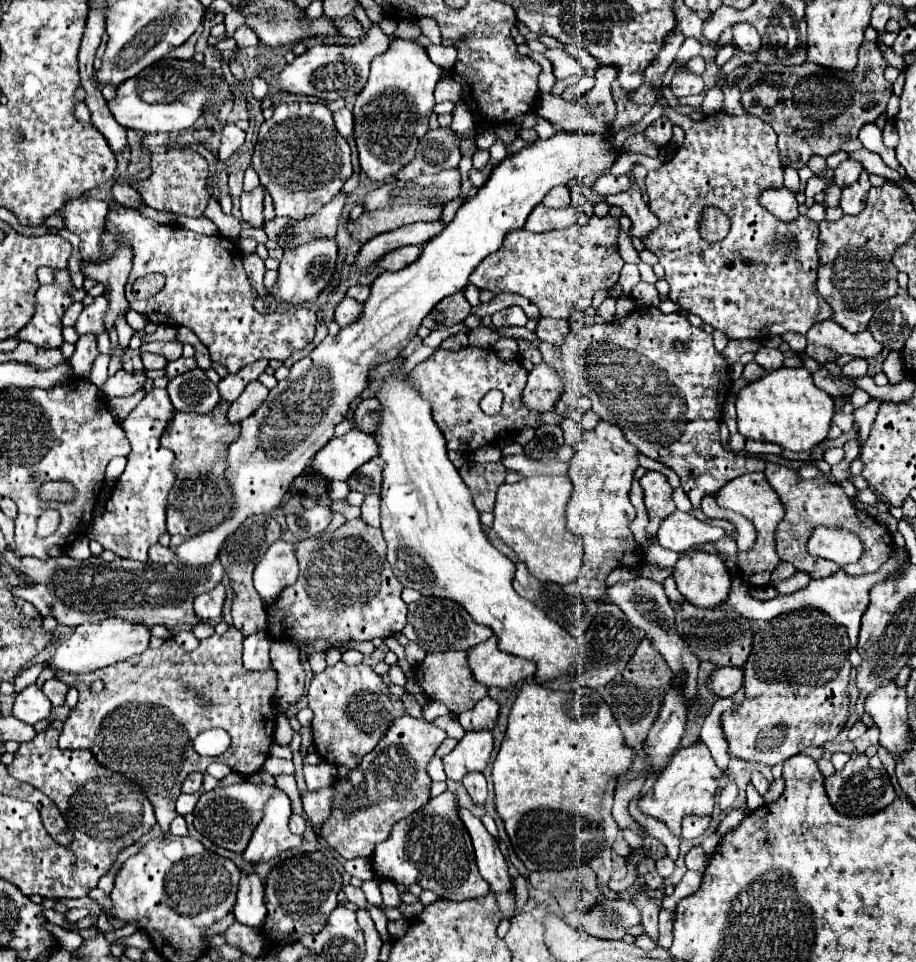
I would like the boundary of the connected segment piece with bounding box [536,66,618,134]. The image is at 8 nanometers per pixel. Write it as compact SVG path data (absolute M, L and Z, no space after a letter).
M600 66L594 74L596 86L576 102L564 102L560 96L554 94L542 94L538 102L538 116L546 118L556 130L566 130L566 132L588 132L588 134L606 134L610 130L610 124L616 114L616 104L612 96L612 82L616 80L618 68L614 66Z

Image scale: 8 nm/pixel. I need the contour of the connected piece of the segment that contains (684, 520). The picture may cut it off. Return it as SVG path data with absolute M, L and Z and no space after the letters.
M676 510L672 516L668 516L662 522L656 538L662 548L682 554L682 552L690 550L694 544L724 538L724 530L720 526L712 526L708 522L696 520L688 512Z

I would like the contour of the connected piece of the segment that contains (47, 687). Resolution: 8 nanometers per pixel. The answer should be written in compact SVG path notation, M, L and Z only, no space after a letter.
M52 678L52 680L46 680L44 682L42 692L48 696L48 700L52 702L52 706L62 706L64 700L66 700L68 686L64 682L60 682L58 678Z

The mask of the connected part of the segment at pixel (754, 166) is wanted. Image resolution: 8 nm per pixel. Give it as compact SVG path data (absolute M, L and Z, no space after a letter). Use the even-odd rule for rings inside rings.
M674 28L674 32L672 32L670 36L666 36L666 42L664 42L664 46L662 46L662 50L660 50L660 56L658 56L656 60L652 60L654 66L650 66L648 70L644 70L644 80L652 82L654 90L658 92L656 102L658 102L660 106L666 106L666 108L664 108L664 116L666 116L668 120L672 120L674 124L678 124L678 126L686 132L684 144L678 148L678 152L676 152L668 162L664 162L658 170L652 170L652 172L646 174L646 190L648 190L648 198L650 198L650 200L648 200L648 206L650 206L650 210L660 218L660 226L658 226L658 230L652 232L652 236L648 236L648 238L644 240L644 246L658 256L660 264L662 264L664 270L666 270L666 282L670 284L670 294L668 294L668 298L670 298L672 302L676 302L682 310L700 316L704 324L710 324L714 330L724 332L728 338L732 338L732 340L742 340L742 338L752 338L752 340L756 340L756 338L762 338L762 336L780 336L780 334L784 334L784 332L806 334L816 322L822 322L822 320L832 318L832 308L830 308L828 302L816 292L818 224L812 222L812 220L808 220L806 216L800 216L796 222L780 222L778 218L772 218L772 214L768 214L766 208L760 206L760 200L758 200L758 198L760 198L760 192L764 192L764 190L768 190L768 188L782 188L784 168L780 166L780 156L778 156L778 148L776 148L776 132L772 130L772 126L768 126L766 122L762 122L760 118L756 118L756 116L752 116L752 114L730 116L730 114L724 114L724 112L710 114L710 116L706 116L704 120L694 122L690 116L680 114L678 110L674 110L674 108L668 106L668 102L666 102L666 98L664 98L664 94L662 94L662 84L660 84L660 82L662 82L664 74L668 72L668 68L672 66L672 62L674 62L674 58L676 58L676 52L678 52L678 48L682 46L682 42L684 42L684 34L682 34L678 28ZM704 202L712 202L714 206L724 206L724 210L728 210L728 216L732 218L732 230L728 232L728 238L724 238L724 242L708 244L708 242L702 242L702 238L696 234L696 218L700 218L700 206L704 206Z

